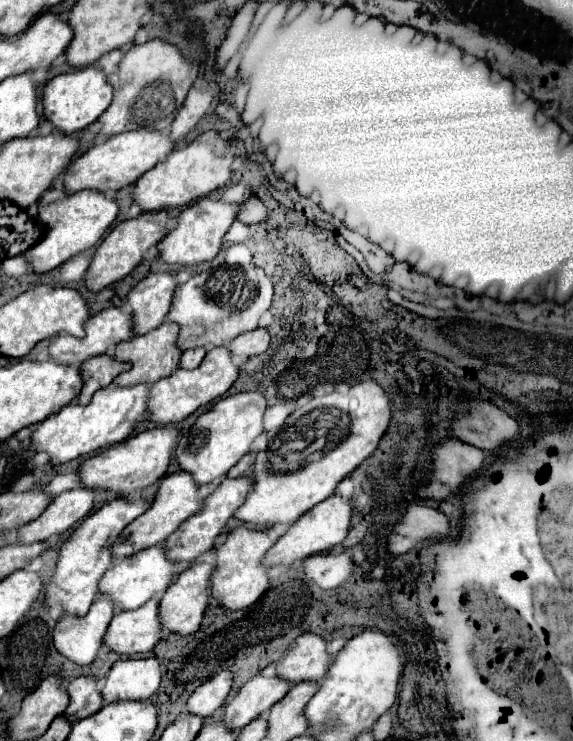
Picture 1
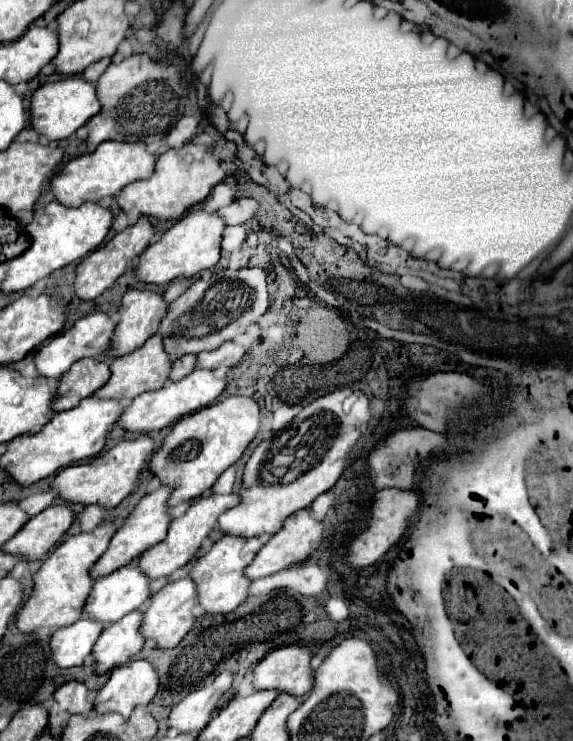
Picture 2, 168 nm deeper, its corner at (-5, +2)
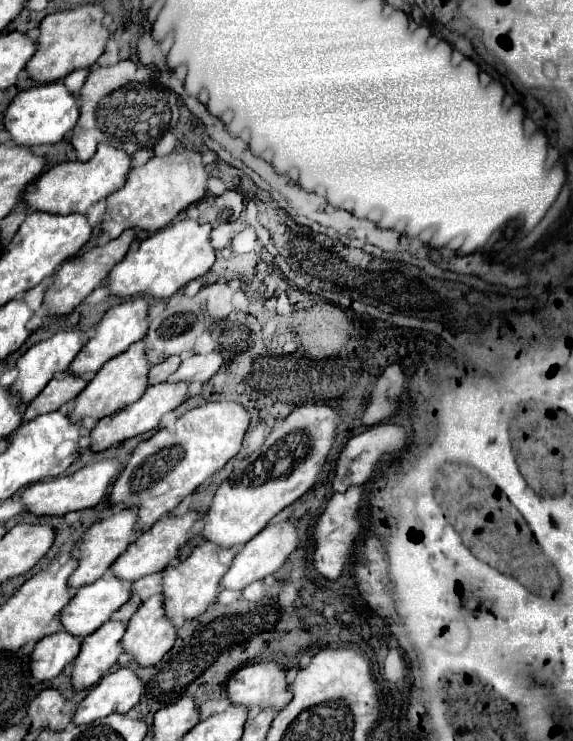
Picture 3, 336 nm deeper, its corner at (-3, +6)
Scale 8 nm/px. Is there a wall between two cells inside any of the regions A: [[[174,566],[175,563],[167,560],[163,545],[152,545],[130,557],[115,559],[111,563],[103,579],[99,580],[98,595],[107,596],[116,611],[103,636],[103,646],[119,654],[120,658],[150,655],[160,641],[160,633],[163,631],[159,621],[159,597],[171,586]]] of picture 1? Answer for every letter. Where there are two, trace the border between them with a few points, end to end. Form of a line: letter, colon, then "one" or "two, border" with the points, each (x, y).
A: two, border (158, 597), (152, 596), (136, 609), (118, 610), (116, 612)

